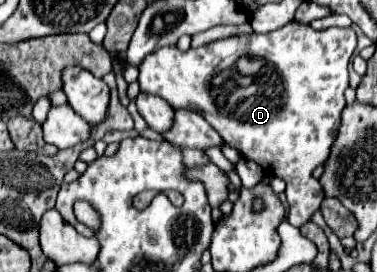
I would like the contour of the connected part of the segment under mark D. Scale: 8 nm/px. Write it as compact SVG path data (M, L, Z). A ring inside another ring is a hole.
M288 22L286 26L266 32L266 34L246 34L246 36L230 36L206 46L190 48L186 52L176 46L158 48L148 54L138 66L140 76L138 84L142 92L158 94L164 98L174 110L178 108L194 108L198 110L208 124L222 136L222 140L240 152L242 158L250 158L258 162L268 174L276 174L286 182L286 198L290 204L288 222L292 226L306 224L312 214L320 208L320 182L312 178L312 172L326 162L330 156L330 146L336 138L340 126L340 114L346 106L344 90L348 88L348 62L356 50L356 32L352 28L326 28L314 30L310 24ZM240 56L262 58L264 72L260 72L260 80L256 90L248 86L244 92L228 94L226 84L214 84L214 76L222 72L222 68L234 68Z

